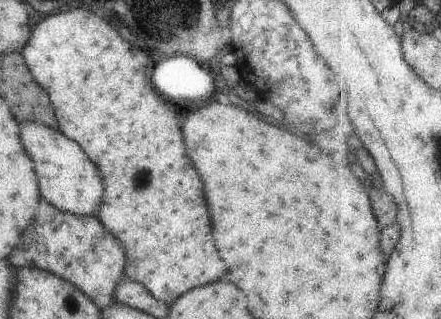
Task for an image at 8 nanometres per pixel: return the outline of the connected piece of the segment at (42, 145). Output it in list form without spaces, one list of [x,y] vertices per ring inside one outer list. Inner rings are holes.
[[[21,122],[21,142],[35,162],[35,172],[39,176],[41,196],[59,208],[61,212],[75,216],[96,216],[97,208],[103,200],[103,180],[97,166],[89,160],[83,148],[64,136],[58,128],[51,128],[41,122]]]

